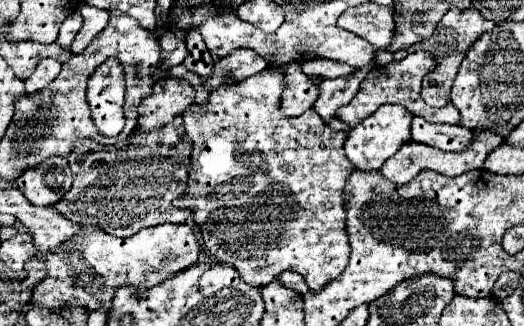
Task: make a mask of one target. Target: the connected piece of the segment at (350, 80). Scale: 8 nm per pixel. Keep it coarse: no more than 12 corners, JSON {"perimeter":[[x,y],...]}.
{"perimeter":[[376,62],[344,78],[322,80],[314,110],[324,122],[336,116]]}

